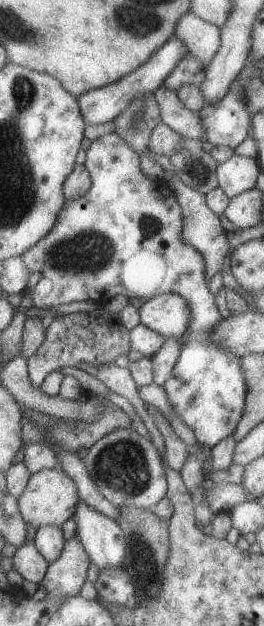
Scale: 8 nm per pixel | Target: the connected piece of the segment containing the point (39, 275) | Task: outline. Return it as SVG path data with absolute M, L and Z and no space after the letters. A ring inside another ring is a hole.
M111 132L107 135L97 137L97 139L94 139L86 149L85 155L84 166L90 175L89 189L85 192L85 195L81 195L81 197L65 200L65 203L59 210L51 231L20 255L23 265L25 265L27 270L25 291L28 292L33 302L33 306L39 309L48 309L49 307L55 307L57 305L65 305L65 303L71 303L72 301L94 301L97 305L104 305L112 297L115 297L115 295L123 295L123 297L127 297L127 299L137 299L137 297L139 297L139 299L145 300L158 296L159 294L175 293L181 295L181 297L185 299L189 311L191 311L191 313L189 313L189 323L187 323L187 329L183 331L183 335L179 337L181 341L177 361L173 364L171 373L167 376L167 379L165 379L165 383L163 383L161 389L165 391L167 401L171 403L175 415L183 421L183 425L187 425L189 431L193 432L195 439L198 441L198 445L211 448L219 439L225 437L225 435L232 435L239 418L243 415L246 385L241 366L239 365L239 357L233 355L233 353L227 351L227 349L217 347L217 345L211 341L211 331L213 331L213 327L219 323L221 316L219 316L219 311L217 310L217 306L215 306L215 297L207 288L208 279L205 277L205 262L203 255L181 239L181 225L183 225L183 219L181 219L180 205L177 203L177 199L175 195L173 195L173 192L162 179L151 179L143 175L139 169L139 156L129 147L129 145L127 145L127 143L125 143L125 141L123 141L123 139L121 139L121 137L119 137L119 135L115 132Z

